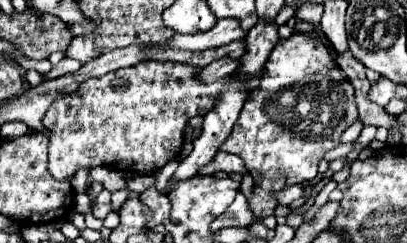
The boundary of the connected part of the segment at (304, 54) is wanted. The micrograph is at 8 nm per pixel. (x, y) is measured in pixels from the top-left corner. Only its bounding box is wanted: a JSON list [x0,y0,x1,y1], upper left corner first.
[221,34,357,220]

